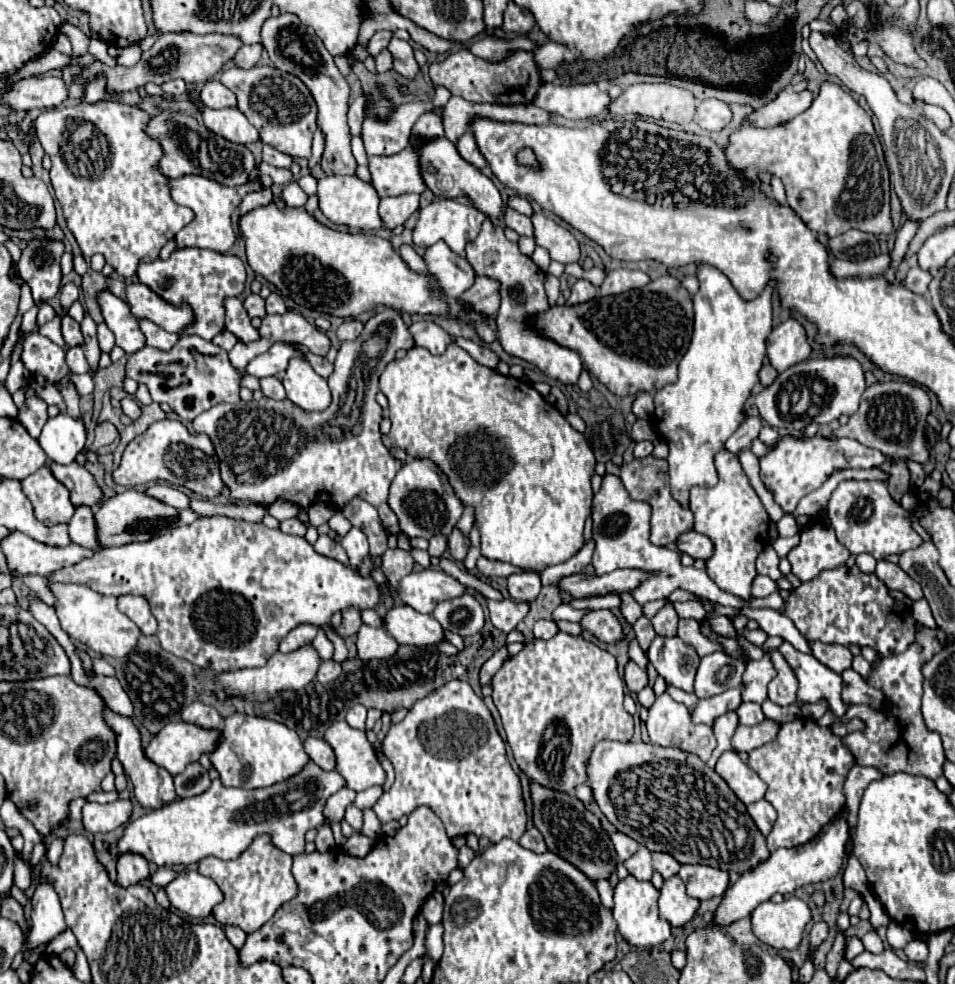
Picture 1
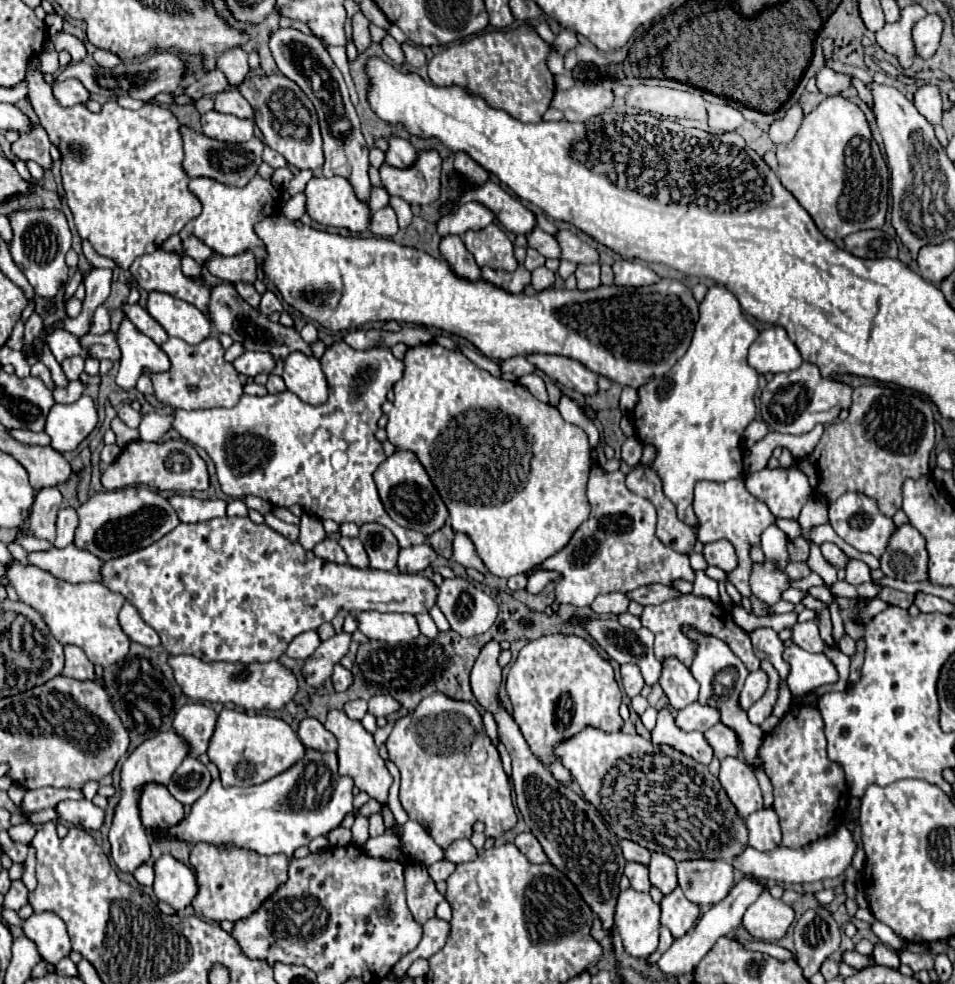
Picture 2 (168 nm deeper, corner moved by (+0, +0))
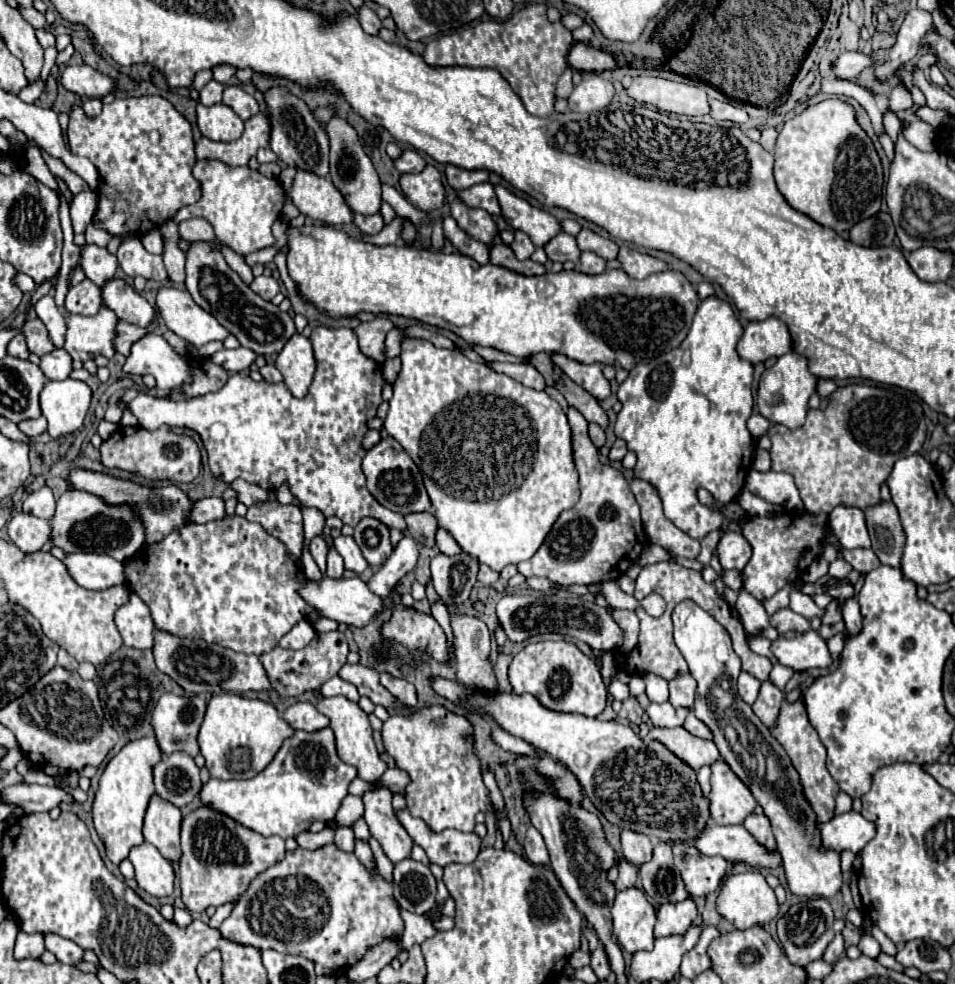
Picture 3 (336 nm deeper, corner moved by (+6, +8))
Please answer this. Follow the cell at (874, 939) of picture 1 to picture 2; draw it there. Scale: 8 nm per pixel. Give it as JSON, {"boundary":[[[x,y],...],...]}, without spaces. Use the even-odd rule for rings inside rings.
{"boundary":[[[875,944],[875,950],[873,950],[873,960],[881,966],[887,966],[887,968],[899,968],[901,962],[899,962],[899,956],[895,954],[895,950],[891,948],[885,948],[883,944]]]}

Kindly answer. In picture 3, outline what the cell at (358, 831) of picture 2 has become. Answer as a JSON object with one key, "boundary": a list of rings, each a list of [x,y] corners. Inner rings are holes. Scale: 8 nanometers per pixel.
{"boundary":[[[355,838],[355,856],[365,864],[367,870],[375,868],[375,858],[373,858],[373,852],[371,852],[369,844],[363,842],[363,840],[359,840],[359,838]]]}

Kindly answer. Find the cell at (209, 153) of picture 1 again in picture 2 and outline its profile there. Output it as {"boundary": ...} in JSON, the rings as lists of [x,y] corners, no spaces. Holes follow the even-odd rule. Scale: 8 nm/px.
{"boundary":[[[183,126],[181,128],[183,132],[183,142],[185,142],[185,162],[183,162],[183,168],[185,172],[195,178],[195,176],[207,176],[207,178],[213,178],[213,180],[219,180],[227,186],[245,186],[255,174],[257,174],[257,168],[261,166],[261,154],[263,154],[263,148],[265,144],[259,140],[259,138],[251,138],[249,142],[245,144],[227,144],[227,142],[219,142],[219,140],[211,140],[203,134],[197,134],[195,130]]]}

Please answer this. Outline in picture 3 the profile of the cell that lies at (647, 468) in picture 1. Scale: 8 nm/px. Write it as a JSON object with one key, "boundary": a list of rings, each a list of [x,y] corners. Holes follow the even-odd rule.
{"boundary":[[[633,478],[629,486],[641,506],[643,528],[649,542],[663,546],[673,556],[695,558],[699,554],[699,542],[693,540],[689,534],[681,532],[669,518],[665,518],[657,490],[641,478]]]}

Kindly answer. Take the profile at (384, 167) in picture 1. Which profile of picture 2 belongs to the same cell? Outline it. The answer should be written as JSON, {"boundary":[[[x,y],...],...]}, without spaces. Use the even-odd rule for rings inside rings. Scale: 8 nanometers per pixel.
{"boundary":[[[421,152],[413,168],[399,170],[383,164],[381,180],[389,194],[401,196],[409,204],[431,204],[441,196],[441,158],[437,152]]]}

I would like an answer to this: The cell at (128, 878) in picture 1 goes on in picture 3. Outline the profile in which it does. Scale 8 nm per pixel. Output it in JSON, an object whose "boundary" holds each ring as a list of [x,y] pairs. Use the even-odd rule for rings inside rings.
{"boundary":[[[145,736],[141,740],[133,740],[125,744],[119,754],[115,754],[109,764],[105,766],[101,780],[99,780],[99,790],[93,802],[93,822],[99,838],[103,840],[107,848],[107,858],[113,864],[119,864],[125,860],[137,844],[143,844],[143,814],[149,804],[151,794],[155,792],[153,788],[153,766],[161,760],[161,748],[157,748],[157,738],[155,736]]]}

